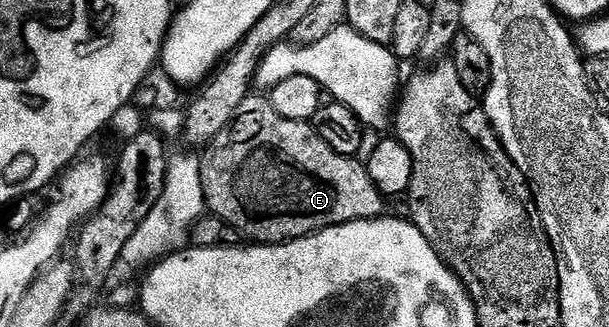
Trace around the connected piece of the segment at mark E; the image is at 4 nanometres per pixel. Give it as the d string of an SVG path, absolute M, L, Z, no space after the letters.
M249 96L245 100L245 104L241 104L241 108L237 112L235 119L211 141L210 146L202 151L201 184L205 188L207 209L214 217L225 220L228 226L237 228L240 235L247 237L248 234L251 237L248 239L255 244L292 242L295 238L304 238L310 234L315 234L317 231L323 230L326 226L340 226L346 222L384 217L385 210L383 210L383 202L385 202L385 196L369 176L366 165L362 161L358 162L360 160L358 157L342 154L331 148L325 142L322 135L315 130L314 125L310 121L289 120L285 116L281 116L281 112L277 112L277 108L273 108L270 97L255 97Z

